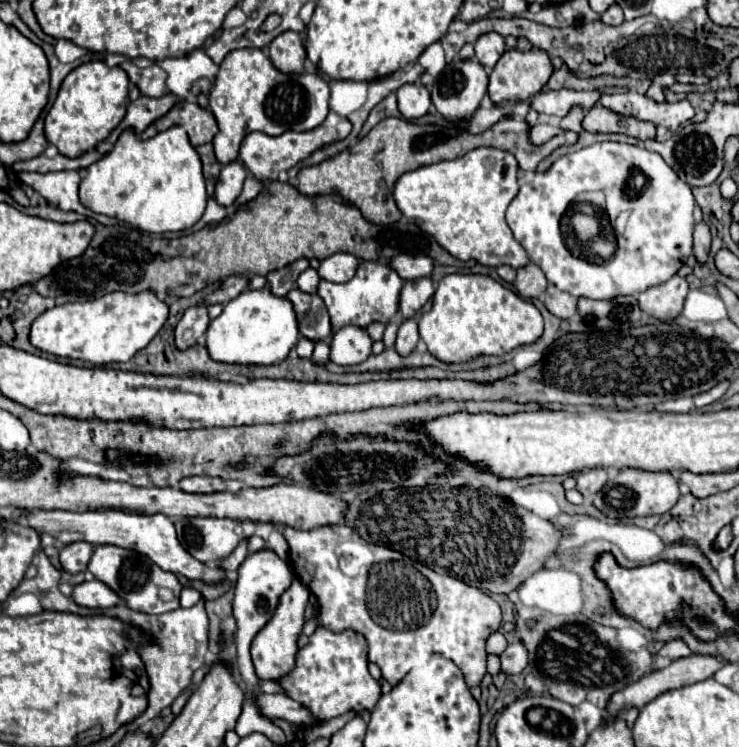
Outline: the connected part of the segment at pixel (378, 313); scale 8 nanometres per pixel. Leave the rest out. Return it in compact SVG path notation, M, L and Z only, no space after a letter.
M360 261L354 279L350 279L348 283L330 283L322 279L318 285L318 295L324 299L332 319L332 331L336 331L344 325L366 327L372 321L388 323L398 311L402 285L404 279L400 279L400 275L390 265L376 261Z

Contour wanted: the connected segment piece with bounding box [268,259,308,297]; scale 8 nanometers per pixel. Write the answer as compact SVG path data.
M296 259L294 263L282 267L282 269L276 269L276 271L270 271L268 273L268 283L270 283L270 289L274 295L286 295L292 285L296 283L298 275L308 269L308 259Z

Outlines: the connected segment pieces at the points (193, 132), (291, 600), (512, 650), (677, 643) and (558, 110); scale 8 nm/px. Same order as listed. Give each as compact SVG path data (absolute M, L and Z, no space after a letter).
M178 101L164 117L154 121L144 133L142 139L154 137L160 131L166 131L174 125L182 125L190 137L190 143L194 147L210 143L214 135L218 133L218 125L214 115L208 109L202 109L198 103L192 101Z
M294 579L292 585L282 593L272 619L252 639L250 653L252 653L252 661L254 661L258 677L276 681L276 679L284 677L284 673L288 673L288 669L292 669L292 661L296 661L296 649L298 649L296 639L302 633L304 609L306 609L308 597L310 597L310 589L302 581Z
M512 641L506 651L500 655L501 671L506 675L518 675L528 665L528 651L520 641Z
M674 639L658 651L658 657L668 657L668 659L680 659L680 657L688 657L688 655L690 655L690 649L686 647L686 643L682 639Z
M558 89L558 91L540 91L528 99L530 107L538 113L564 117L574 105L582 105L584 109L590 109L600 101L600 91L570 91L570 89Z

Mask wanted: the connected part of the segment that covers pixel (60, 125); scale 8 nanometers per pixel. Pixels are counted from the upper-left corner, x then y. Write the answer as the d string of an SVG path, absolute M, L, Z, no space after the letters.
M88 61L76 67L62 81L58 97L46 115L46 139L66 157L80 157L96 143L104 141L122 121L128 103L128 75L120 67L108 67L104 61Z

